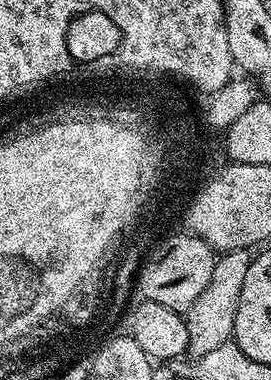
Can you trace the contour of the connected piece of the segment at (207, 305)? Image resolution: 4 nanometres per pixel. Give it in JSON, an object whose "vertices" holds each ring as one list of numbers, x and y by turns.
{"vertices":[[250,249,228,250,216,257,205,292,201,292,197,300,193,300,193,308,189,308,185,315,189,332,187,348,192,359,204,356,213,348,232,341,237,320,237,304,241,300,241,288,245,285,245,275,249,272,252,257]]}

